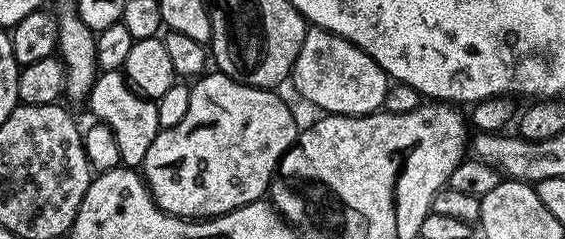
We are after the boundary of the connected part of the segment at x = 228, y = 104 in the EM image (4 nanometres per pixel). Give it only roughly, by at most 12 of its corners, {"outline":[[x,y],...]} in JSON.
{"outline":[[217,71],[140,172],[171,217],[263,200],[300,124]]}

